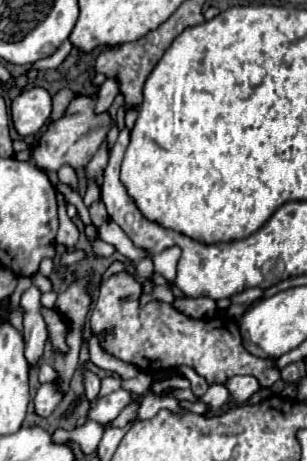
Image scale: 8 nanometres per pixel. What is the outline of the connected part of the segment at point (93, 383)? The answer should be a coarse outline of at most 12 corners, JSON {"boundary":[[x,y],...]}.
{"boundary":[[83,372],[85,396],[91,402],[101,390],[101,380]]}

